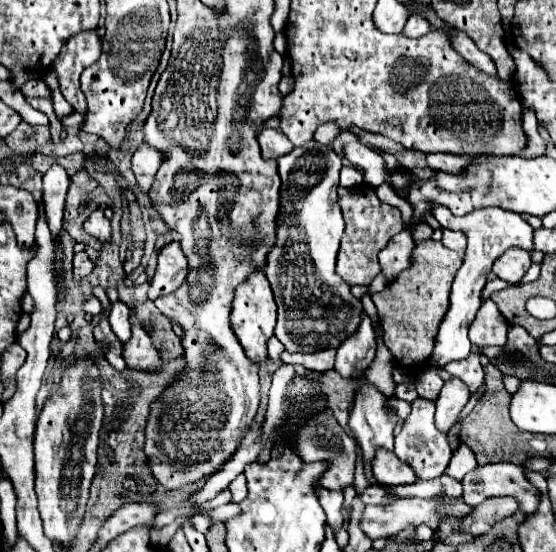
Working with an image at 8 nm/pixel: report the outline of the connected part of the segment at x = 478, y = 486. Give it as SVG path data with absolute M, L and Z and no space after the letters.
M486 464L474 468L462 480L464 502L470 506L480 504L490 496L512 496L518 500L524 518L532 516L540 504L540 492L524 480L522 466L516 464Z

